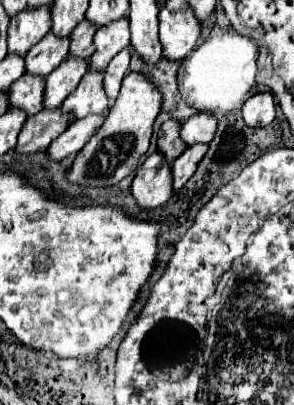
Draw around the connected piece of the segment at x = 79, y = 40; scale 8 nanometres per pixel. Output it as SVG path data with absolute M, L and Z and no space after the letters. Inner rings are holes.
M84 19L82 23L78 23L78 27L74 27L74 31L70 35L72 43L70 43L70 53L68 55L90 59L90 55L94 53L94 43L92 43L94 33L96 33L96 29L90 21Z

